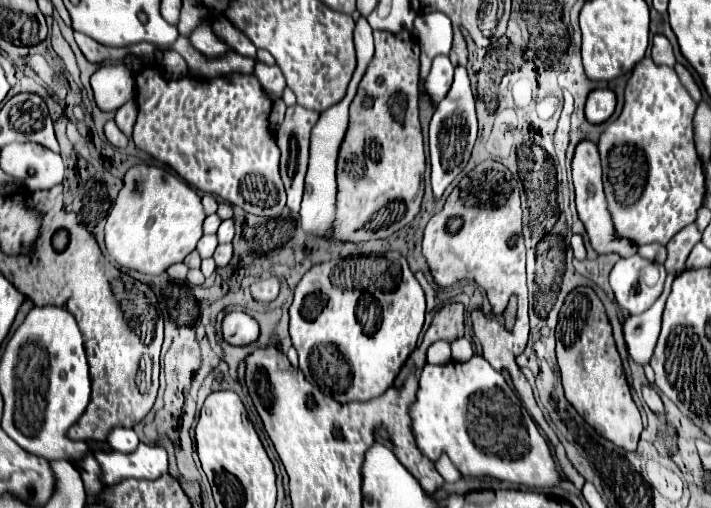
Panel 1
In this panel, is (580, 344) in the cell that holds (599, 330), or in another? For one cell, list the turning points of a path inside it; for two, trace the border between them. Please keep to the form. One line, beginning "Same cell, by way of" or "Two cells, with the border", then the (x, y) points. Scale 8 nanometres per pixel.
Same cell, by way of (584, 338)

